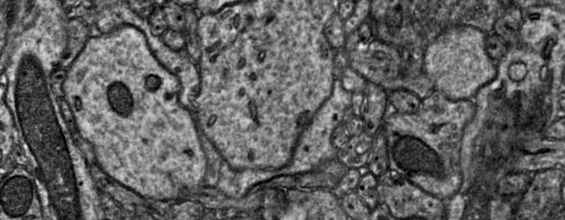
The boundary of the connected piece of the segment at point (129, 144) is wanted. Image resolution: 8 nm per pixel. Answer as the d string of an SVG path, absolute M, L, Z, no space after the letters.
M122 25L109 33L101 34L97 37L90 36L80 54L67 69L62 89L65 93L64 99L69 104L75 118L76 128L79 134L93 146L99 166L112 179L145 199L165 202L176 202L184 199L190 190L204 185L207 158L196 132L193 113L183 107L179 102L181 83L176 75L160 64L150 50L147 39L141 30L131 25Z

